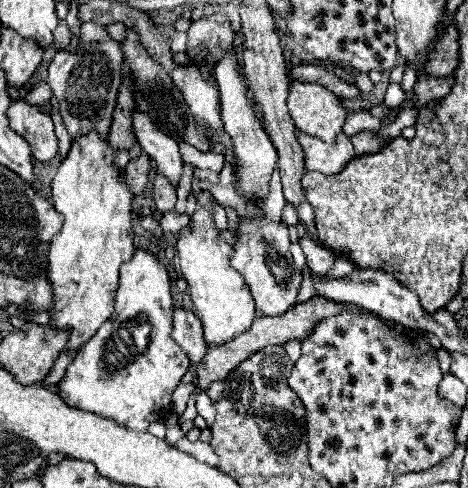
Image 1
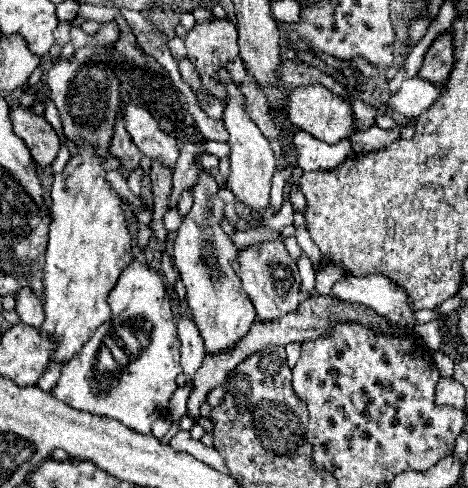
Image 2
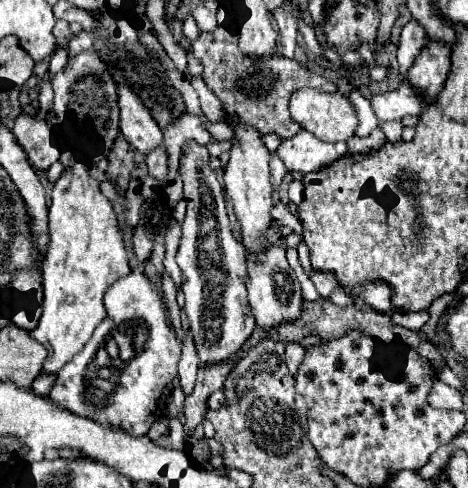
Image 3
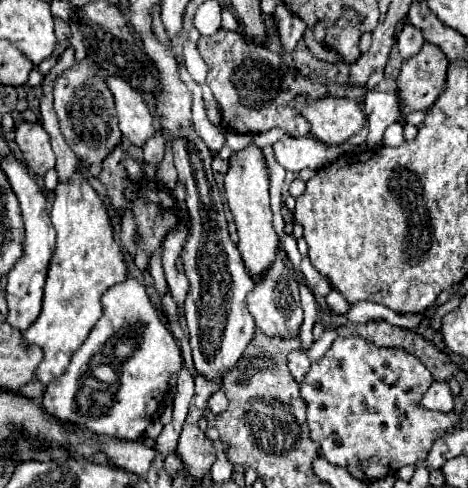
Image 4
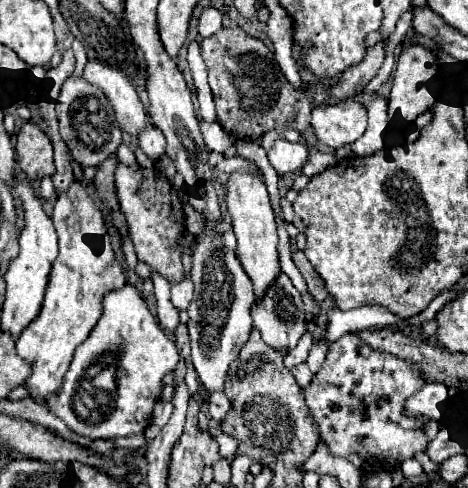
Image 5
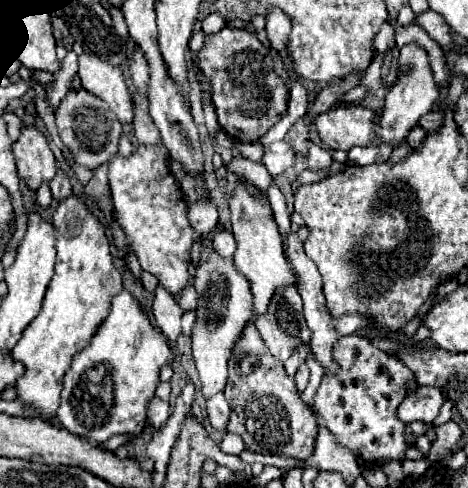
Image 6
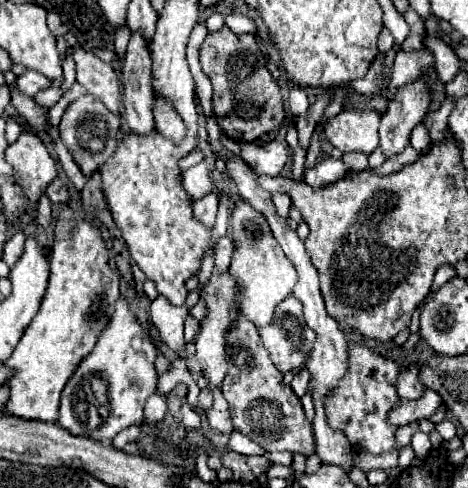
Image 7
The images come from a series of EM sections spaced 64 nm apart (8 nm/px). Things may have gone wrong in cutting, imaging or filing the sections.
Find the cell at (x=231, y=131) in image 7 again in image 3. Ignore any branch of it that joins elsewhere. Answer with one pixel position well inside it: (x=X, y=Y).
(x=259, y=92)

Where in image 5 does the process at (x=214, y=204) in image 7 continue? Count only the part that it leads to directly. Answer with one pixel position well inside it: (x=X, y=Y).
(x=193, y=223)

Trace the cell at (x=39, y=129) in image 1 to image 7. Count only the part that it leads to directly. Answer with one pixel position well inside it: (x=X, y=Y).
(x=34, y=167)

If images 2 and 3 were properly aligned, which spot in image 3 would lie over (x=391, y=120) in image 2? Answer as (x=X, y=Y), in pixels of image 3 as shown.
(x=391, y=120)

